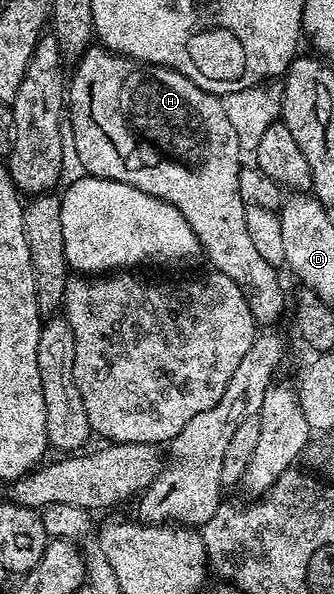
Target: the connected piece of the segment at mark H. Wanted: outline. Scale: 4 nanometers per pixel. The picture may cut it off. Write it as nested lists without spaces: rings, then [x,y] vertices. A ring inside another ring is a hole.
[[[89,46],[85,49],[84,52],[81,53],[79,59],[76,61],[77,69],[73,72],[73,81],[69,80],[67,84],[67,124],[73,127],[73,144],[71,140],[71,148],[77,151],[77,160],[79,163],[85,167],[84,171],[88,173],[90,176],[103,176],[106,180],[116,180],[119,184],[126,184],[127,186],[135,186],[135,190],[143,190],[148,196],[158,196],[160,200],[166,200],[168,204],[177,208],[179,210],[179,214],[183,214],[183,218],[187,218],[187,222],[191,226],[191,230],[194,234],[197,235],[197,240],[201,243],[201,247],[203,249],[203,256],[206,256],[207,259],[210,260],[212,267],[216,269],[218,272],[222,272],[223,274],[227,274],[227,278],[231,278],[236,282],[243,290],[243,294],[249,297],[249,305],[251,306],[251,314],[254,318],[257,319],[258,325],[261,326],[273,326],[277,319],[281,316],[281,311],[286,311],[287,308],[287,300],[285,304],[285,292],[281,289],[281,280],[277,275],[279,275],[278,269],[275,269],[271,266],[271,262],[265,261],[259,253],[255,250],[255,245],[251,243],[251,237],[247,234],[247,218],[245,217],[245,210],[247,205],[243,202],[243,198],[239,194],[239,174],[241,173],[243,164],[241,160],[241,155],[243,155],[243,149],[241,147],[241,143],[239,142],[239,138],[235,134],[235,129],[231,127],[231,122],[227,119],[227,110],[223,110],[223,106],[221,105],[221,97],[213,95],[212,92],[208,92],[207,90],[203,90],[199,86],[195,86],[195,82],[191,82],[191,78],[187,78],[183,74],[179,74],[175,70],[171,70],[170,68],[164,68],[162,64],[143,64],[139,60],[131,60],[127,56],[119,56],[116,52],[110,52],[100,46]]]

